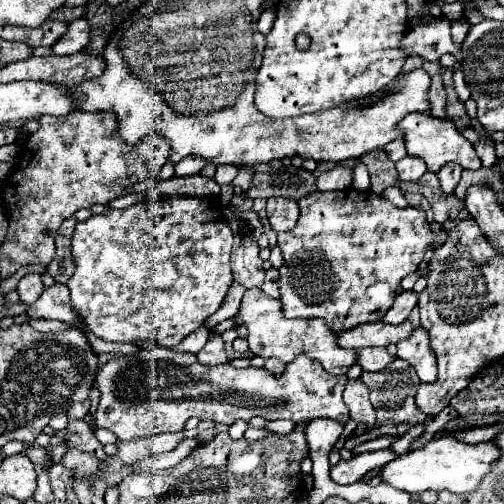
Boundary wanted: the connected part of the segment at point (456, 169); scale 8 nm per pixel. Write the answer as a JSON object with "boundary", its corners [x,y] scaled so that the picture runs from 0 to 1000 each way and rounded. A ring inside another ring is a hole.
{"boundary":[[[889,323],[873,335],[869,343],[869,355],[873,355],[873,379],[881,391],[893,391],[901,387],[901,375],[913,359],[913,343],[917,343],[917,331],[905,327],[905,323]]]}

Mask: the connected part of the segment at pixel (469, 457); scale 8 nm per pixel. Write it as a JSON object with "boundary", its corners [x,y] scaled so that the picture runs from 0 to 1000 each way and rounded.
{"boundary":[[[905,867],[857,871],[837,891],[810,895],[790,911],[774,915],[758,927],[754,950],[786,970],[810,978],[837,978],[845,970],[857,974],[897,974],[897,978],[937,978],[952,962],[952,954],[972,938],[972,923],[992,911],[992,887],[980,875],[933,883]]]}

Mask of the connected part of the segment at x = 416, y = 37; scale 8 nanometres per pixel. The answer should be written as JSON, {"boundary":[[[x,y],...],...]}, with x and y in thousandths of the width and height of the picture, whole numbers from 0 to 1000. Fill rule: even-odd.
{"boundary":[[[885,34],[861,38],[849,50],[833,50],[810,62],[798,77],[798,97],[849,121],[869,121],[881,105],[897,105],[913,125],[919,119],[915,95],[901,89],[893,73],[893,42]]]}

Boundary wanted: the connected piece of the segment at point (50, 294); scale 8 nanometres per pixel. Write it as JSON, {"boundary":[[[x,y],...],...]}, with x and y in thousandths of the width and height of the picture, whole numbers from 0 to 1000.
{"boundary":[[[119,562],[91,569],[87,581],[79,585],[79,593],[60,605],[52,625],[56,625],[56,633],[111,633],[111,637],[127,637],[135,645],[163,641],[159,625],[147,617],[147,609],[139,601],[139,573]]]}

